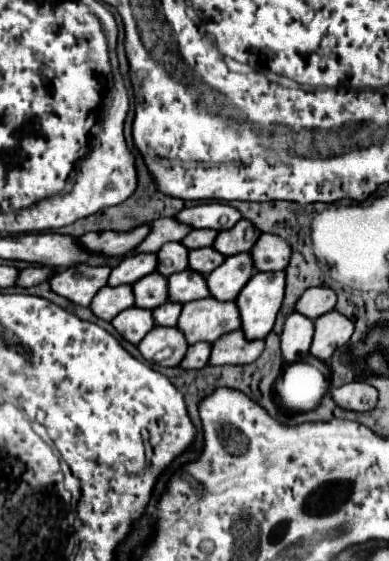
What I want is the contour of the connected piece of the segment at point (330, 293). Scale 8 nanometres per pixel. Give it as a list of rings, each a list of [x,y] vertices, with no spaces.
[[[328,286],[308,288],[308,290],[300,296],[300,300],[296,302],[296,312],[304,314],[304,316],[308,316],[308,318],[312,318],[312,320],[316,320],[318,316],[322,316],[322,314],[334,310],[336,300],[338,300],[336,292],[334,292],[332,288],[328,288]]]

